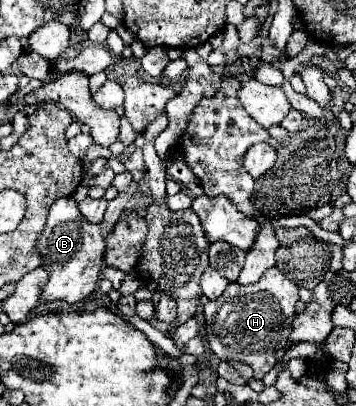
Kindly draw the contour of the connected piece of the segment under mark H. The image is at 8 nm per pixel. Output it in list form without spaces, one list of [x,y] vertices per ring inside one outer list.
[[[278,267],[268,269],[258,283],[254,285],[238,285],[230,283],[226,287],[226,293],[222,297],[208,301],[204,305],[204,331],[210,349],[214,355],[218,355],[222,361],[242,361],[252,367],[254,379],[262,379],[274,365],[276,365],[276,351],[288,345],[288,337],[292,333],[292,321],[294,321],[294,305],[298,301],[298,287],[294,281],[290,281]]]

